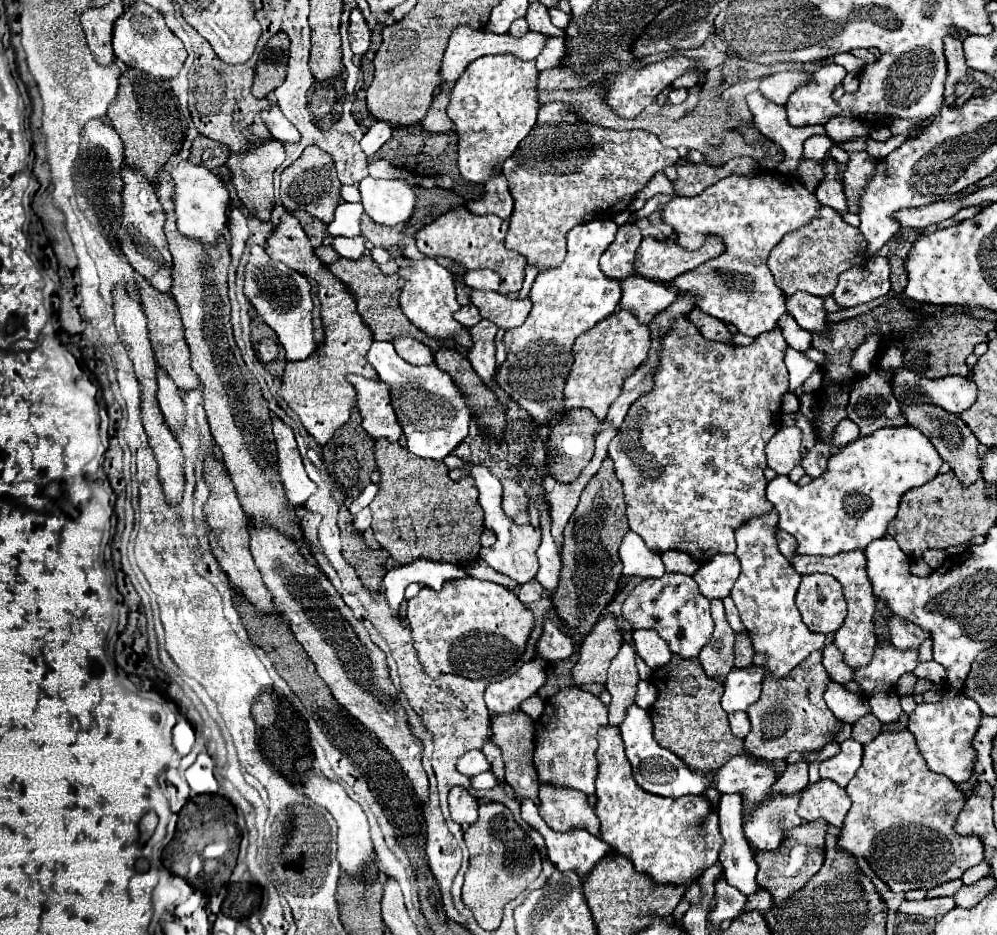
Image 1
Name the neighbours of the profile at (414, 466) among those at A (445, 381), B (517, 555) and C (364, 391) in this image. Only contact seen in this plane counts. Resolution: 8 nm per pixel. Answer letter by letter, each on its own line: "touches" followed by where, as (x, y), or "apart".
A: touches (423, 457)
B: touches (477, 498)
C: touches (386, 439)

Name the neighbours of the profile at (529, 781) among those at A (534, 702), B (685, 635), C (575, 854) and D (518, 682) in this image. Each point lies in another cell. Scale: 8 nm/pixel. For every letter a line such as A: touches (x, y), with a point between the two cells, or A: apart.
A: touches (527, 714)
B: apart
C: touches (528, 799)
D: touches (506, 713)

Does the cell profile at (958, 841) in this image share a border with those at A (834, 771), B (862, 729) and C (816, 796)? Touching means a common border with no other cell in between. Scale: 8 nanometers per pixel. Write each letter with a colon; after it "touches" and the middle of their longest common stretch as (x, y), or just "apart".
A: touches (858, 767)
B: touches (873, 738)
C: touches (849, 808)

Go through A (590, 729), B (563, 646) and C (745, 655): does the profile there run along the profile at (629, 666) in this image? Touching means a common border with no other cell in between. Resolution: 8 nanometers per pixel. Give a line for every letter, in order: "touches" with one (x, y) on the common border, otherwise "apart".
A: touches (607, 714)
B: apart
C: apart

